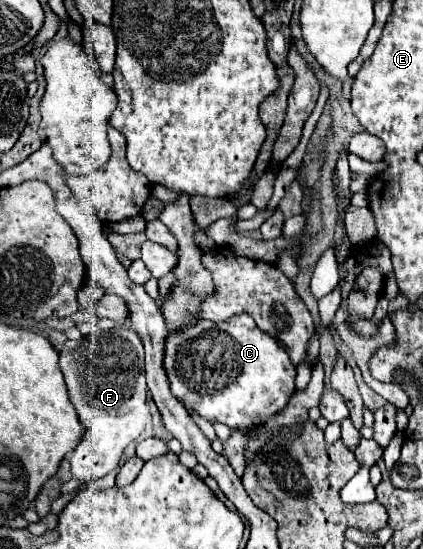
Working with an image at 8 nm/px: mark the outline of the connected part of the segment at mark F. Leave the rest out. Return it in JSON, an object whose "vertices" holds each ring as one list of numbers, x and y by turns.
{"vertices":[[125,325,91,333,77,341,69,339,59,353,59,367,67,383,69,399,83,425,83,437,69,457,71,473,83,483,97,481,119,465,125,447,135,441,147,425,149,403,141,339]]}

